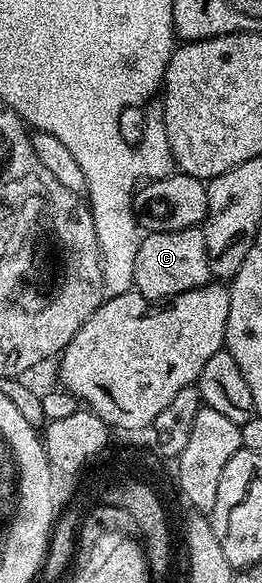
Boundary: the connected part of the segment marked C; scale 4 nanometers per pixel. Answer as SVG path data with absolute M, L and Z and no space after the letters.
M200 229L158 230L142 237L135 256L133 285L138 294L150 300L168 300L176 294L207 286L211 281L205 236Z

